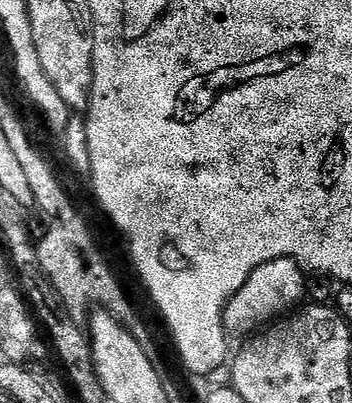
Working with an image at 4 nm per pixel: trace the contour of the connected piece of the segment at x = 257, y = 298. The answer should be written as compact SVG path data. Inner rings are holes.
M276 259L266 262L264 266L260 266L250 275L248 282L230 300L230 305L226 308L227 333L231 337L246 338L265 329L271 322L285 317L291 310L297 309L303 303L303 301L301 302L302 296L304 300L307 292L307 273L295 260Z

